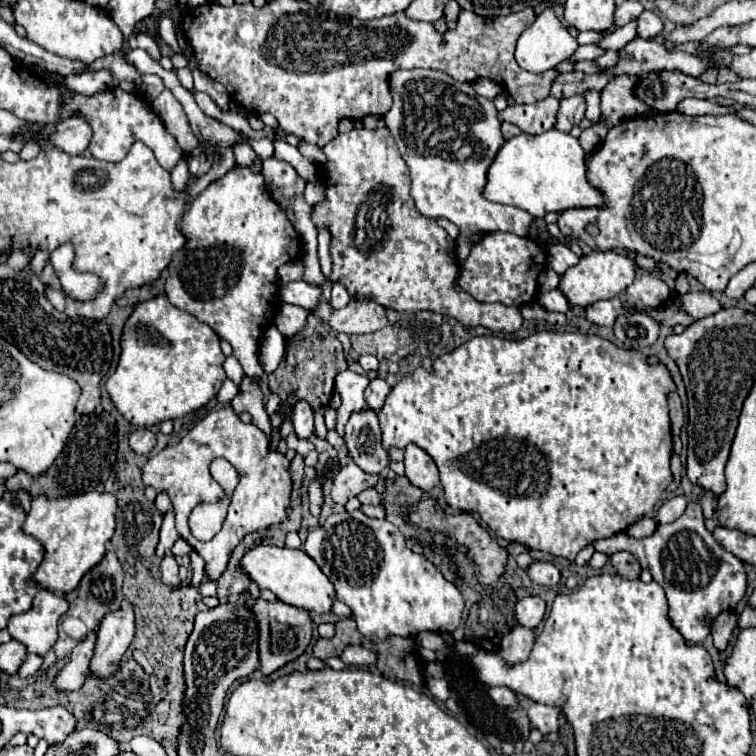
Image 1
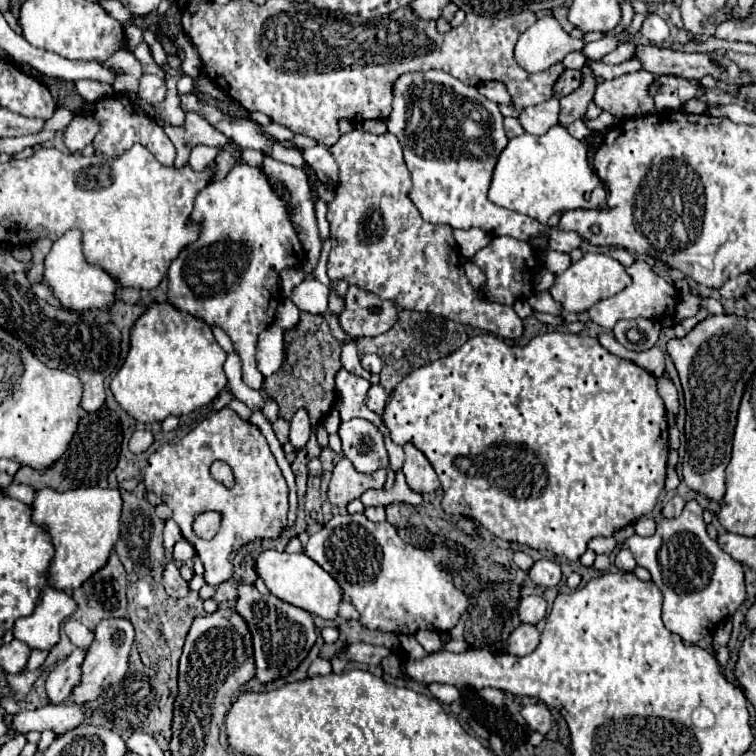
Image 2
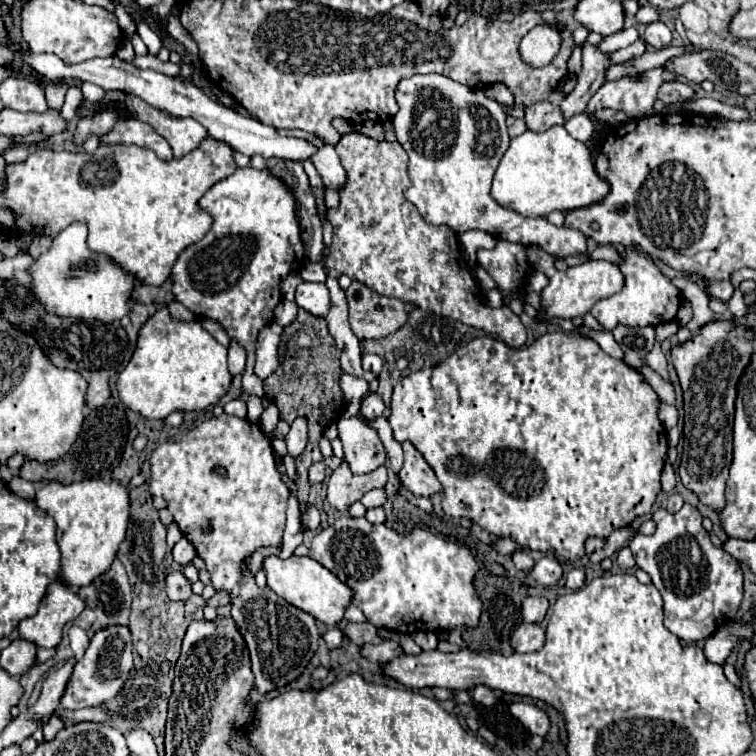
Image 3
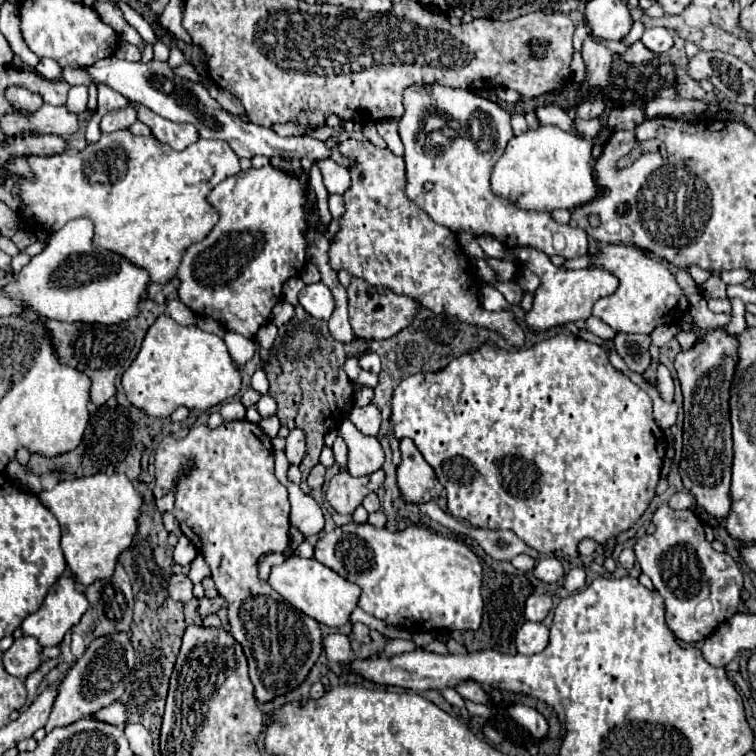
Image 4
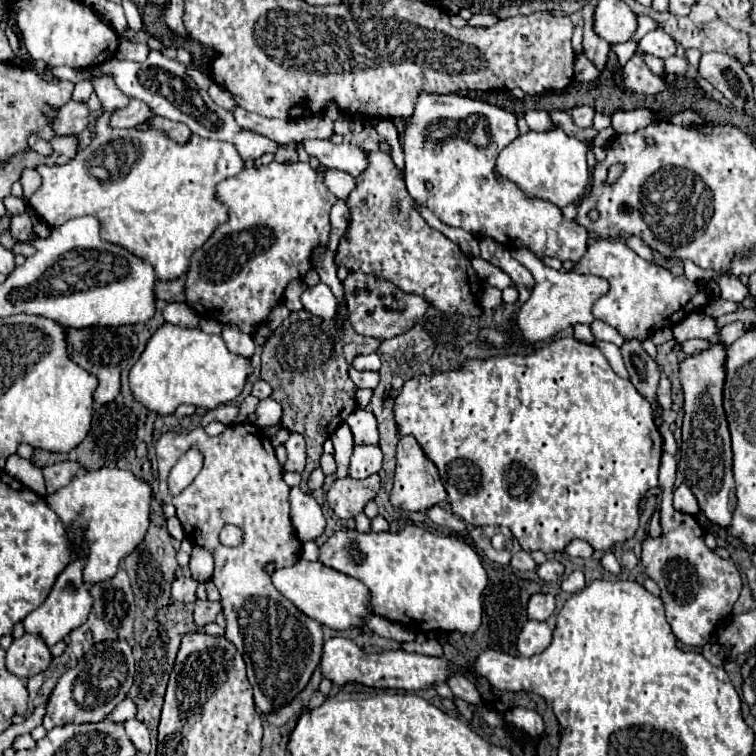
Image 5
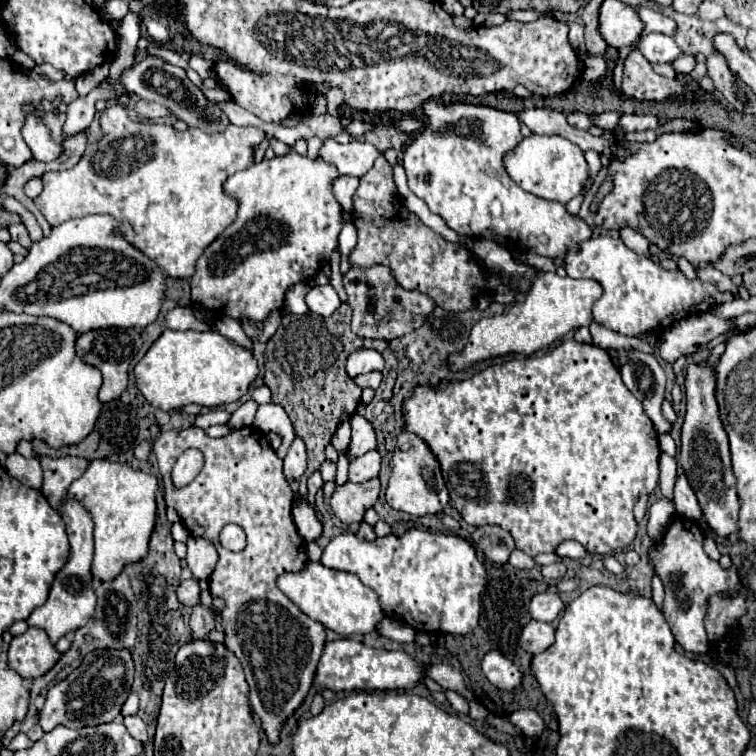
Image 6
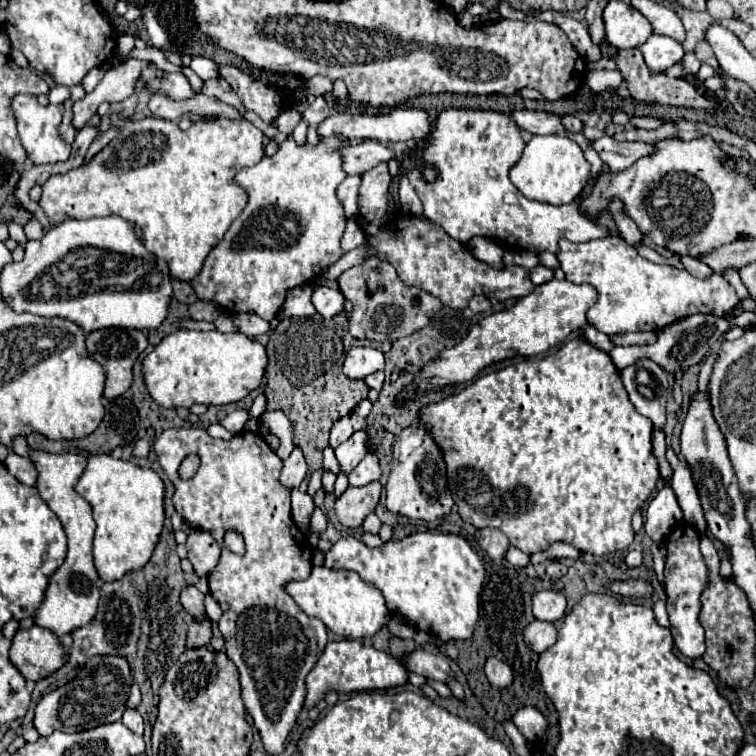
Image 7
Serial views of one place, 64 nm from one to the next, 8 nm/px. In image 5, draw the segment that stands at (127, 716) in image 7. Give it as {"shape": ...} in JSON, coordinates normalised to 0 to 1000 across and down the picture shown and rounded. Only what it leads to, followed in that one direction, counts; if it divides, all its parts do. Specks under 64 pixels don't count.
{"shape":[[[169,952],[164,958],[164,963],[167,963],[167,971],[175,979],[177,989],[183,995],[188,995],[188,997],[196,997],[198,995],[198,971],[196,971],[196,963],[185,952]]]}

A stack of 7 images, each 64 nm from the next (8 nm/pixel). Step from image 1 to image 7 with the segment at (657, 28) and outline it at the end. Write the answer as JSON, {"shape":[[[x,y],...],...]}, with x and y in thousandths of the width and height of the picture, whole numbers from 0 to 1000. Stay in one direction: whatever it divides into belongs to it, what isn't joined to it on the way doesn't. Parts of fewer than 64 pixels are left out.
{"shape":[[[870,45],[857,48],[857,53],[847,61],[847,69],[852,71],[852,79],[860,87],[860,93],[868,98],[876,98],[881,90],[892,87],[905,74],[899,56]]]}

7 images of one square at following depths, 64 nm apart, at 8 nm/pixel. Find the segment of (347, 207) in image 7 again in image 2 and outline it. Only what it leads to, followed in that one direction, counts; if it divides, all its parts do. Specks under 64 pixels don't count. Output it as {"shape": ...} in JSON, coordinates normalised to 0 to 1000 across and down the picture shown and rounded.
{"shape":[[[413,193],[413,196],[402,196],[399,198],[402,212],[415,222],[415,228],[421,230],[423,241],[429,243],[444,243],[447,241],[447,217],[439,209],[439,204],[434,201],[431,193]]]}

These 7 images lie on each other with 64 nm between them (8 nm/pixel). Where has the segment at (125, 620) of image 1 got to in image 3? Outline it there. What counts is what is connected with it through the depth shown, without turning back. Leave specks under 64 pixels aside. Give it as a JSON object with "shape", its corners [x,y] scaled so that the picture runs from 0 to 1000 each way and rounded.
{"shape":[[[151,825],[148,831],[135,831],[122,841],[122,849],[111,865],[108,873],[98,881],[95,899],[90,902],[90,910],[82,921],[82,937],[116,937],[116,934],[132,934],[140,926],[151,923],[156,913],[164,907],[169,889],[175,886],[175,841],[169,828]]]}

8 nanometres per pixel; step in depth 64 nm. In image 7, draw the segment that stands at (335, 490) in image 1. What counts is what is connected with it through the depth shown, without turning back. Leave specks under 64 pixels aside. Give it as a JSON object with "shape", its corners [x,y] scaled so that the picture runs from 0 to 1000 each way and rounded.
{"shape":[[[492,638],[479,646],[460,643],[455,648],[455,653],[447,656],[442,664],[442,677],[444,677],[447,690],[458,698],[479,696],[479,688],[489,677],[495,677],[495,672],[503,661],[503,651],[505,651],[503,638]]]}

